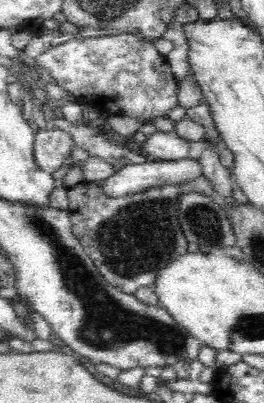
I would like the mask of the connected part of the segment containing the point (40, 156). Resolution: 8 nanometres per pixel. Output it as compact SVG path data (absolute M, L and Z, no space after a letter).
M41 128L34 134L33 156L36 167L47 174L60 170L75 146L72 136L59 129Z

